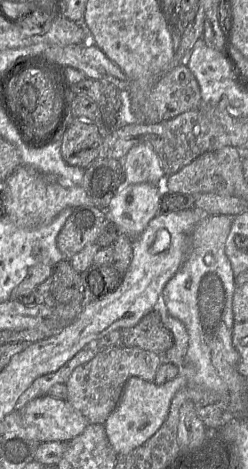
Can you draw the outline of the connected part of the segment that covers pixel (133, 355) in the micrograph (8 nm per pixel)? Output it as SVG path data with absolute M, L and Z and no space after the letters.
M123 344L102 350L95 357L74 369L65 383L66 401L80 411L89 424L104 424L117 406L124 385L130 377L154 382L156 372L163 363L162 357L154 352Z

